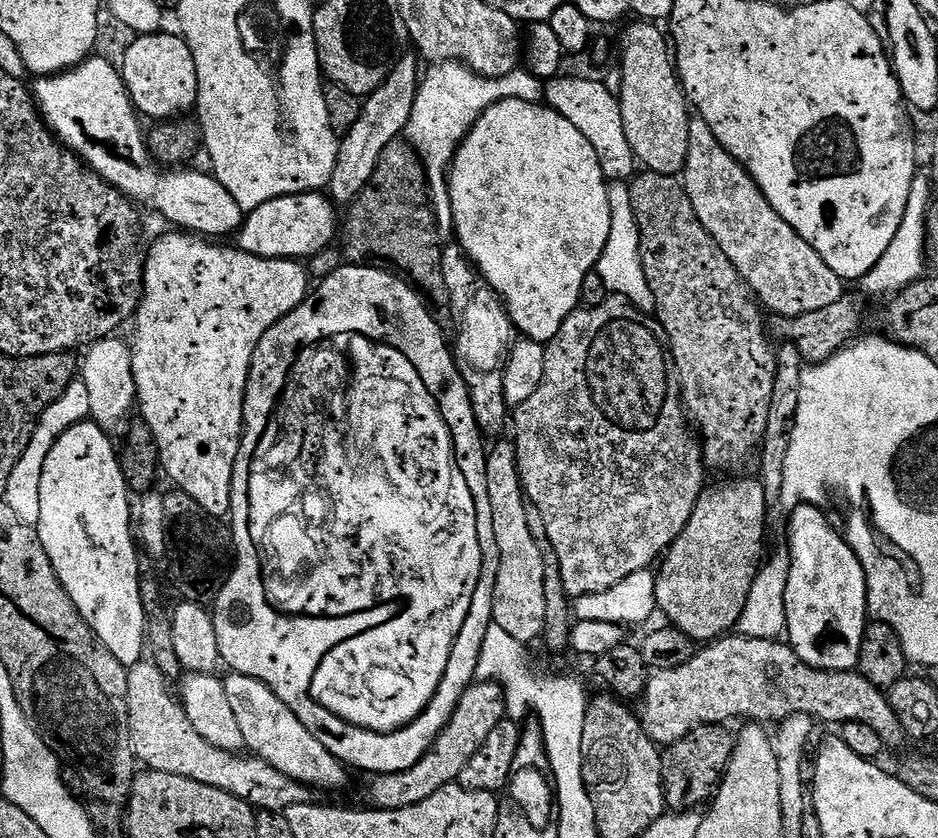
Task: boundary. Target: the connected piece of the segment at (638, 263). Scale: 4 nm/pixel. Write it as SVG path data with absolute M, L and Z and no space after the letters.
M624 182L609 183L608 201L610 202L610 238L606 238L606 246L594 271L600 275L611 295L618 296L621 300L629 300L638 310L649 314L655 313L654 296L650 294L650 284L646 282L646 274L642 270L640 231L638 222L634 218L631 187Z

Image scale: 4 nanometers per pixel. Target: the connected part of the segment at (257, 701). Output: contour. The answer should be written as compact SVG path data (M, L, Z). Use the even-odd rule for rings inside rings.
M235 674L225 675L223 682L226 686L226 698L230 698L230 707L238 717L238 727L242 730L244 748L251 755L270 762L270 766L274 766L274 770L282 770L282 774L294 778L299 784L308 785L309 789L340 788L343 786L345 765L341 764L329 749L324 748L322 742L318 738L314 738L310 734L310 730L306 730L306 726L302 726L302 722L298 722L296 715L275 696L270 690L270 686L266 686L249 676L237 676Z

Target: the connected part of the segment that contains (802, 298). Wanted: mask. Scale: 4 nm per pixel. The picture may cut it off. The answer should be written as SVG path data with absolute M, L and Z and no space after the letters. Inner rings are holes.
M699 118L690 122L690 150L686 154L682 183L690 198L690 206L694 206L694 214L698 214L698 222L706 226L722 254L734 262L734 270L742 274L753 296L769 313L772 311L773 317L810 314L814 310L822 310L822 306L834 306L834 302L845 299L845 281L834 274L834 270L822 262L818 250L814 250L814 246L810 246L810 242L806 242L806 238L802 238L802 234L798 234L798 230L794 230L794 226L790 226L790 222L786 222L774 206L770 206L766 194L762 194L752 175L729 154L718 138L714 138L714 130L710 130L710 126Z

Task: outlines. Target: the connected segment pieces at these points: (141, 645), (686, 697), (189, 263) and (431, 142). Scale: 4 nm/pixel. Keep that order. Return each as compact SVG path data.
M94 422L70 426L56 439L42 466L42 486L38 486L40 517L34 527L66 594L78 606L78 614L86 618L90 630L94 630L106 650L129 669L145 659L146 637L139 594L138 544L134 539L134 504L128 501L130 485L122 474L118 448L112 445L112 440Z
M725 634L701 647L696 656L686 662L686 666L674 666L674 670L653 671L644 688L644 695L638 701L640 724L658 746L667 746L686 738L686 734L690 734L690 730L699 724L724 724L728 720L738 719L739 716L744 722L779 722L798 714L815 717L817 721L825 720L833 726L839 726L848 720L866 722L877 731L878 738L882 738L889 749L900 748L906 742L902 722L898 722L898 714L894 714L887 695L881 689L875 688L859 670L828 672L825 668L811 668L806 662L802 662L802 658L798 658L791 644L779 639L763 640L739 634Z
M168 230L164 237L157 242L151 249L150 247L146 252L146 259L144 262L144 287L142 289L142 295L140 298L140 306L136 309L136 315L134 317L134 325L136 324L136 337L130 340L130 347L132 350L132 361L134 362L134 382L136 383L136 399L138 401L138 412L142 417L145 424L150 426L152 431L152 437L154 442L158 446L160 451L160 466L163 475L169 476L178 487L181 488L183 495L187 497L191 503L197 504L202 510L206 510L211 516L217 518L224 518L231 513L232 510L232 479L234 478L234 466L236 465L236 459L240 453L240 437L244 434L244 391L248 385L248 371L252 365L252 359L254 358L254 350L258 346L258 342L262 338L262 334L266 334L266 330L270 330L270 326L274 326L280 319L286 314L290 314L295 308L304 301L304 297L308 295L310 291L310 279L308 275L308 269L301 261L298 260L267 260L261 256L255 256L254 254L246 254L239 246L232 246L232 248L223 248L223 243L213 242L208 238L201 238L195 234L185 234L180 230Z
M442 60L429 68L432 69L423 73L414 98L406 139L424 163L428 179L428 203L432 205L432 213L436 215L436 224L440 229L448 230L452 228L448 173L452 170L452 159L456 157L460 144L490 106L503 100L540 104L544 100L545 81L532 76L527 70L517 70L505 76L481 76L459 60Z

